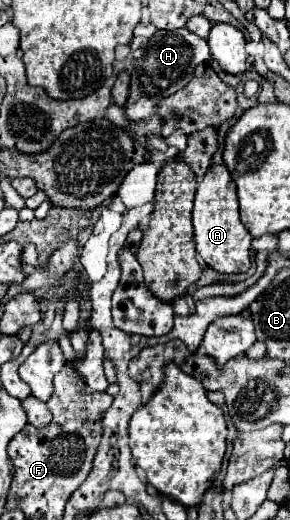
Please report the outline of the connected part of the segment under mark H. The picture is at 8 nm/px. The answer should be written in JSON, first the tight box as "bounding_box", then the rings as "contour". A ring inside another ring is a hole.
{"bounding_box":[126,28,210,122],"contour":[[[188,28],[180,30],[158,30],[146,44],[140,58],[136,58],[136,66],[132,70],[132,82],[130,82],[130,96],[126,102],[126,116],[130,122],[146,120],[158,100],[182,90],[190,76],[194,74],[194,68],[202,62],[210,60],[210,48],[208,42],[200,36],[192,34]]]}

